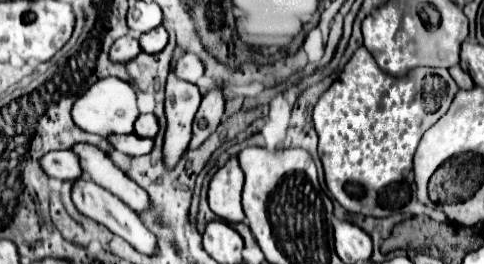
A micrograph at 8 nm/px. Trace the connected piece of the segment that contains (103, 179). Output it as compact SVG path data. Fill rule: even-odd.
M78 143L74 145L74 153L80 157L82 169L86 169L86 179L114 193L136 213L144 213L150 209L148 193L140 185L136 185L128 175L124 175L104 151L94 145Z

